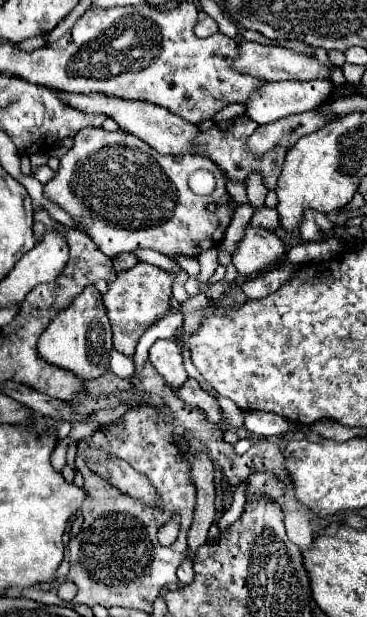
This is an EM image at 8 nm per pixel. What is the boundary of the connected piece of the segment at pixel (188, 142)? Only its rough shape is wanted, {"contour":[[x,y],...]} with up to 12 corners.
{"contour":[[103,94],[59,100],[105,114],[159,154],[199,154],[197,126],[161,106]]}

